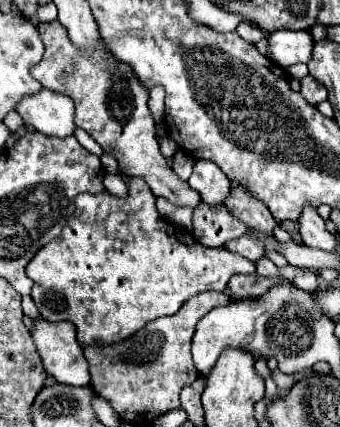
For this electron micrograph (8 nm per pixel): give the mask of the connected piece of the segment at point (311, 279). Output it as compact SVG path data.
M304 271L304 273L300 273L298 277L296 277L296 281L294 281L298 287L302 287L304 291L314 291L314 289L318 289L318 283L316 283L316 273L310 273L310 271Z

